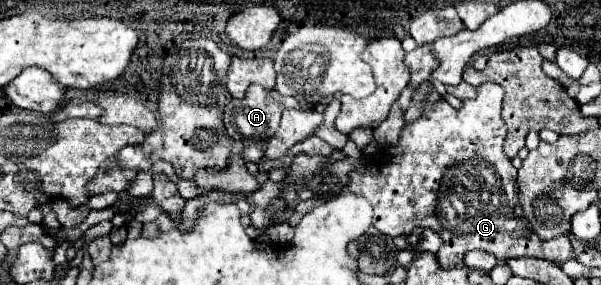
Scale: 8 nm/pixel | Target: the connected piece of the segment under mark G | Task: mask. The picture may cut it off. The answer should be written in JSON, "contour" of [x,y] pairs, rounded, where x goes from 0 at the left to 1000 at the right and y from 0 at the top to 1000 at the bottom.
{"contour":[[[804,291],[800,305],[794,305],[794,347],[777,347],[770,354],[770,375],[764,389],[757,389],[740,347],[730,347],[724,361],[724,382],[710,404],[704,404],[700,418],[694,418],[691,432],[681,432],[671,446],[667,460],[667,481],[664,481],[664,502],[654,509],[654,516],[644,516],[644,537],[634,537],[627,530],[624,551],[617,551],[607,607],[584,607],[584,649],[581,663],[594,684],[604,684],[617,719],[621,719],[621,789],[624,804],[631,804],[634,818],[647,825],[647,832],[664,832],[664,825],[684,825],[684,811],[691,796],[717,796],[720,811],[727,811],[734,825],[734,839],[740,846],[740,867],[737,881],[727,888],[727,909],[730,923],[740,937],[740,944],[750,944],[750,937],[767,937],[770,930],[770,902],[777,881],[787,881],[787,874],[800,874],[800,881],[810,881],[810,888],[820,888],[830,916],[847,916],[847,909],[864,909],[864,902],[894,902],[894,909],[910,909],[910,916],[920,916],[923,930],[937,930],[940,916],[947,909],[957,909],[957,881],[950,867],[950,846],[943,825],[933,825],[933,832],[923,832],[920,846],[900,846],[890,818],[887,818],[887,796],[880,789],[880,775],[874,775],[874,754],[867,740],[867,712],[864,712],[864,663],[860,663],[860,593],[850,579],[850,558],[840,551],[837,537],[837,481],[840,481],[840,439],[834,425],[834,347],[837,347],[837,305],[824,298],[824,291]]]}

